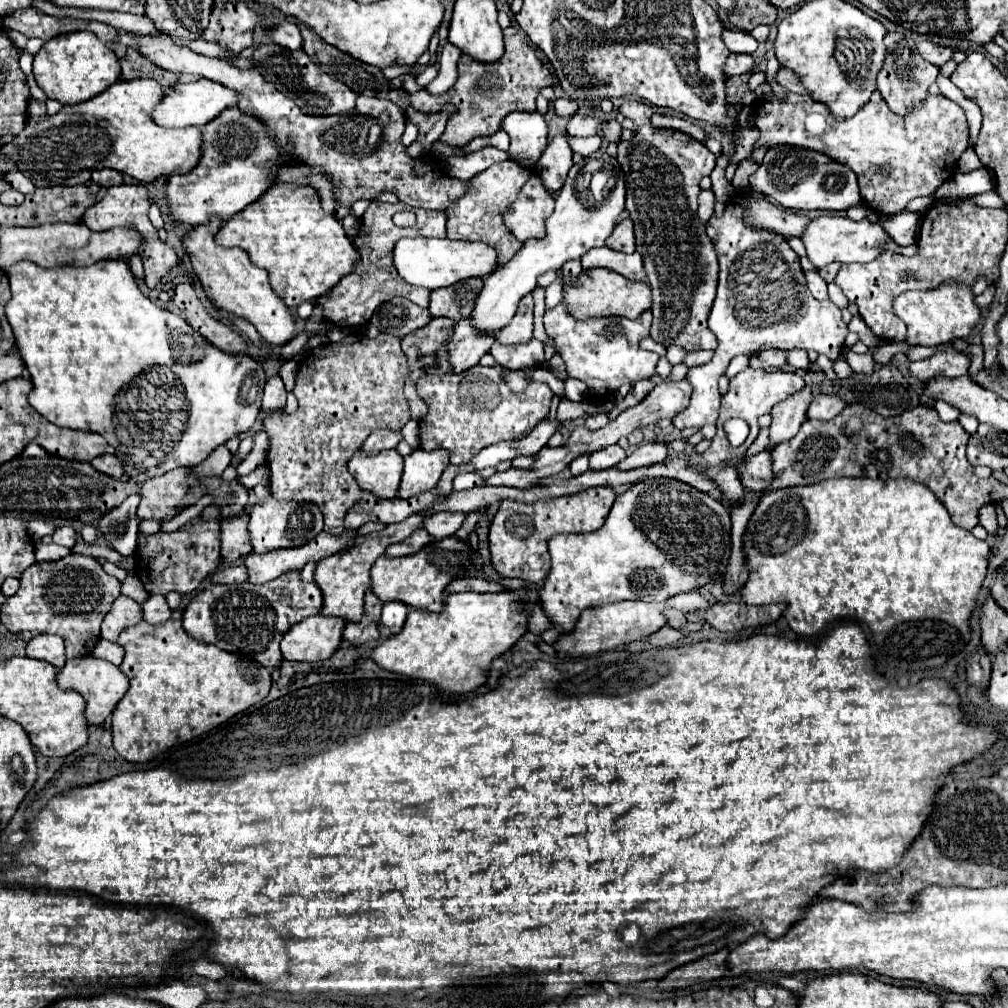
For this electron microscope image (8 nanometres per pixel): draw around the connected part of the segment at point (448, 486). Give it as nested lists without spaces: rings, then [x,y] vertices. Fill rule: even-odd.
[[[450,465],[446,469],[446,473],[442,475],[442,479],[440,479],[440,483],[438,483],[438,487],[436,487],[440,495],[450,495],[450,493],[452,493],[452,482],[454,477],[452,475],[451,468],[457,468],[457,467]]]

